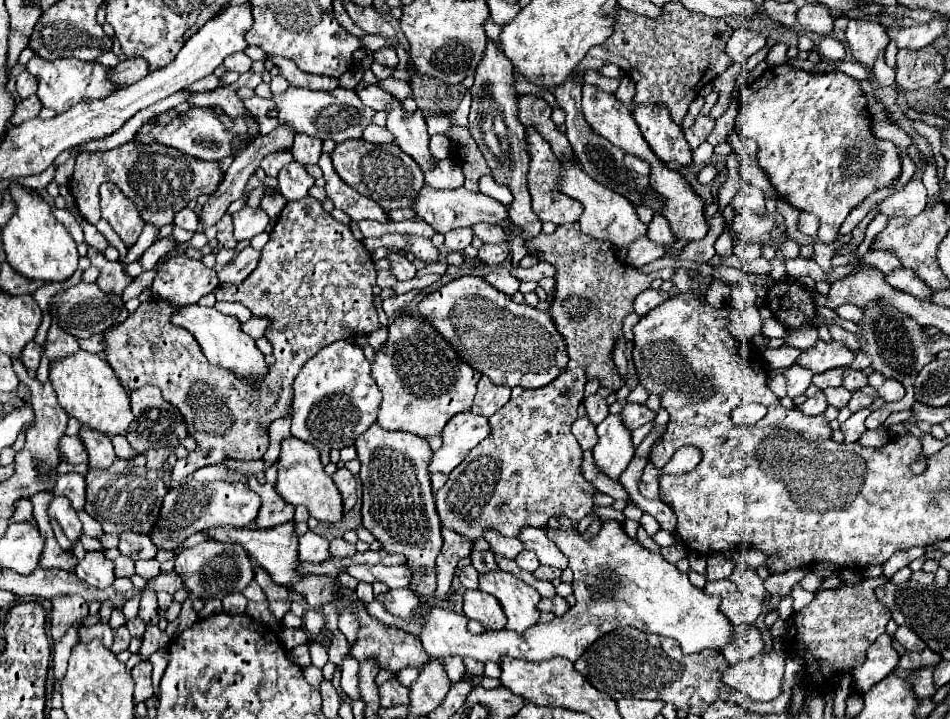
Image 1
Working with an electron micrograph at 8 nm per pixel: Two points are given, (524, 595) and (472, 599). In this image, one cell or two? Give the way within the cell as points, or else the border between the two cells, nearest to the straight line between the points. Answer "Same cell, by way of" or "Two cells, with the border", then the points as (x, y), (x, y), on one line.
Two cells, with the border (478, 589), (488, 592), (499, 600), (499, 604), (501, 604), (501, 608), (506, 616), (506, 626), (504, 629)

